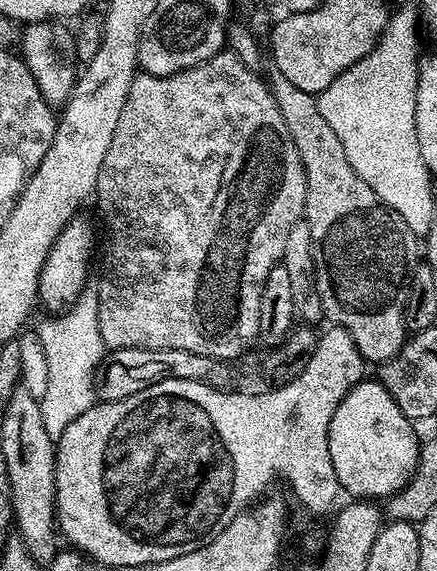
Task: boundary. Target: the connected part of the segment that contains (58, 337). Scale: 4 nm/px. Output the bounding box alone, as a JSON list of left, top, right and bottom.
[37,285,105,440]

